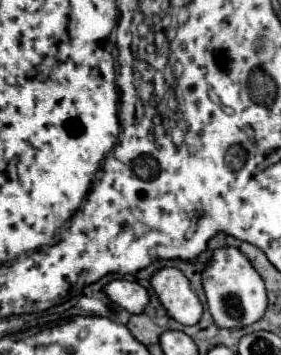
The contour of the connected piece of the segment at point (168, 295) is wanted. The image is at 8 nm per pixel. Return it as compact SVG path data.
M173 267L161 269L151 277L151 285L159 295L167 313L181 325L197 325L203 313L203 305L191 291L187 277Z

